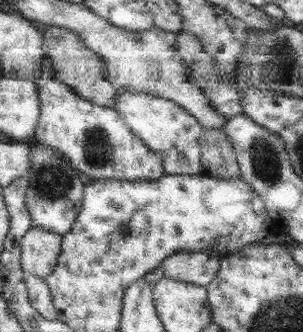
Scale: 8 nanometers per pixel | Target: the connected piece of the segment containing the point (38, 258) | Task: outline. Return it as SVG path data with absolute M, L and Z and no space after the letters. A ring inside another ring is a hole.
M34 226L25 234L21 247L21 265L26 274L47 279L59 265L63 235Z

